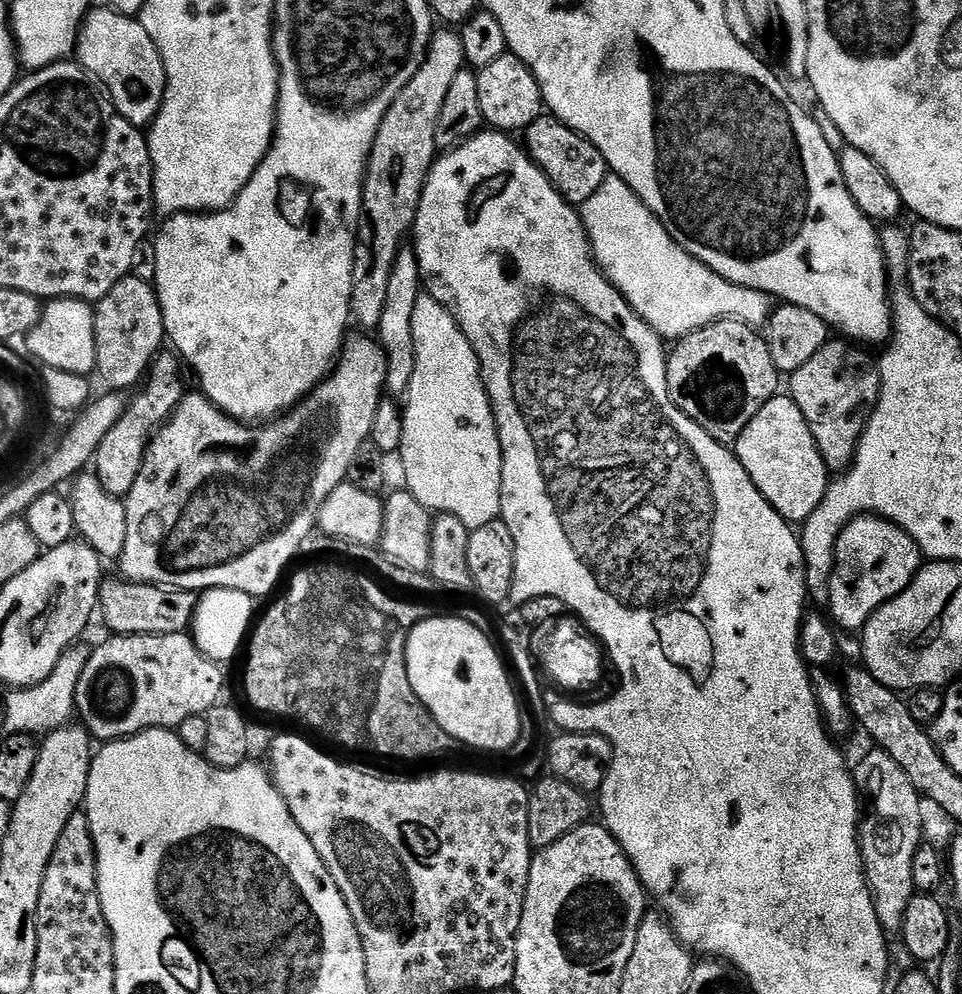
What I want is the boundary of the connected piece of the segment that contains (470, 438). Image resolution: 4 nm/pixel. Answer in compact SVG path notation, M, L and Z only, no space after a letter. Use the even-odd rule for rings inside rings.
M422 294L414 306L414 378L402 404L404 429L398 459L404 467L406 491L433 514L445 512L462 518L469 530L494 522L500 514L502 446L492 403L484 389L484 376L474 346L462 334L456 319L433 296Z

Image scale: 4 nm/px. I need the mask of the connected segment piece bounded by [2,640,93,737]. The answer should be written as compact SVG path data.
M82 640L69 647L50 678L32 689L13 689L4 700L2 730L5 737L16 735L38 736L49 733L58 725L69 723L74 716L78 680L92 657L93 645Z

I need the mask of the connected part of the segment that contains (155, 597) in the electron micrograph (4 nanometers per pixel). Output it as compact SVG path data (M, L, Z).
M123 578L105 579L100 586L99 615L104 615L104 624L109 633L118 636L161 636L162 634L187 633L192 627L192 616L196 612L197 593L181 588L161 588L159 584L134 584Z

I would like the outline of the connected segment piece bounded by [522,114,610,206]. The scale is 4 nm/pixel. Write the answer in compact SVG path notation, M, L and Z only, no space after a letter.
M551 114L538 117L530 127L524 129L522 144L530 159L548 175L550 182L573 206L585 204L590 194L594 194L594 190L598 190L598 186L602 186L610 174L608 163L600 151L586 137L568 128Z

